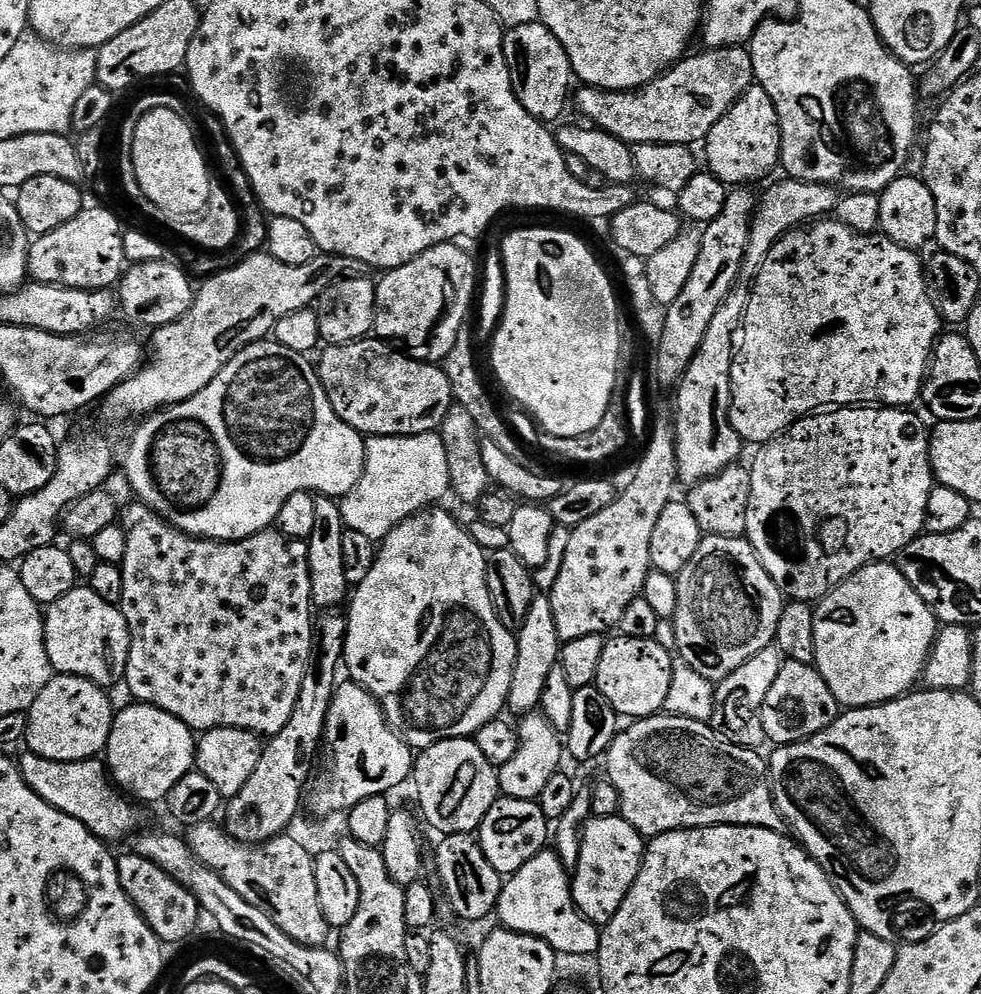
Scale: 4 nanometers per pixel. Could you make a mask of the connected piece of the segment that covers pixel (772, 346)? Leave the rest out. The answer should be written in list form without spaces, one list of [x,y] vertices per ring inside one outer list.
[[[820,218],[803,226],[797,226],[784,233],[780,241],[770,250],[763,266],[755,273],[756,285],[751,285],[748,293],[748,309],[743,325],[738,333],[736,355],[732,357],[732,401],[730,402],[730,422],[741,441],[748,440],[755,446],[763,446],[779,436],[796,421],[811,416],[817,410],[829,406],[883,406],[886,408],[908,408],[922,396],[924,377],[932,359],[932,350],[942,335],[942,321],[938,310],[928,296],[924,281],[924,264],[917,253],[904,248],[883,234],[861,234],[847,228],[835,218]]]

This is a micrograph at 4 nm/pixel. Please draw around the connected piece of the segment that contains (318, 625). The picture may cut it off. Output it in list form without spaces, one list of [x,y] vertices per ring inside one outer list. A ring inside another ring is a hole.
[[[324,610],[315,617],[310,662],[306,662],[302,690],[298,692],[290,720],[263,745],[257,769],[242,790],[225,805],[224,829],[233,840],[241,844],[264,844],[289,829],[310,774],[308,762],[323,741],[325,719],[338,683],[336,667],[339,669],[344,659],[344,636],[347,633],[348,617],[343,611]]]

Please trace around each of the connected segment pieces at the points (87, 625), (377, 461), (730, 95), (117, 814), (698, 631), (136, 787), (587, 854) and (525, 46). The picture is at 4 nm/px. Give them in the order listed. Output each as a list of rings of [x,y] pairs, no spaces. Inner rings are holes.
[[[72,588],[44,612],[46,654],[53,669],[66,676],[81,676],[101,686],[120,684],[128,665],[130,630],[119,607],[92,588]]]
[[[439,431],[417,436],[370,436],[364,446],[364,473],[358,486],[339,501],[340,513],[345,529],[358,530],[358,534],[366,534],[366,538],[383,542],[404,520],[439,505],[440,499],[448,496],[450,489],[450,467]]]
[[[747,47],[710,48],[697,56],[688,54],[656,80],[629,92],[607,92],[605,88],[575,89],[576,108],[594,128],[609,132],[630,145],[683,144],[696,146],[734,106],[740,95],[753,87],[752,54]]]
[[[25,751],[23,755],[24,757],[19,757],[18,767],[26,786],[36,791],[47,804],[62,810],[62,814],[78,818],[78,822],[82,822],[82,826],[89,828],[99,840],[113,842],[112,840],[122,839],[123,841],[141,827],[140,816],[132,809],[133,801],[117,791],[105,765],[99,759],[63,764],[29,751]]]
[[[705,535],[703,539],[701,539],[698,550],[694,550],[694,558],[690,558],[690,562],[686,562],[684,569],[680,571],[674,579],[676,582],[676,609],[671,618],[674,638],[676,639],[674,652],[686,666],[694,670],[695,673],[700,674],[702,678],[711,682],[722,681],[730,674],[734,674],[734,670],[738,670],[738,666],[750,662],[750,658],[754,658],[754,654],[758,654],[764,648],[773,647],[779,620],[783,616],[784,607],[786,605],[786,597],[784,593],[778,590],[778,586],[772,581],[770,574],[766,574],[762,562],[756,557],[756,552],[752,549],[752,543],[750,543],[748,539],[738,536]]]
[[[139,702],[129,703],[129,708],[124,708],[115,713],[112,718],[112,729],[106,749],[106,768],[110,773],[117,789],[123,790],[133,801],[145,800],[152,804],[155,800],[167,801],[170,790],[178,786],[178,782],[187,772],[193,771],[196,762],[196,741],[192,729],[186,726],[174,714],[166,714],[166,710],[158,710],[149,704]]]
[[[617,814],[610,818],[592,818],[584,825],[580,838],[578,864],[571,873],[572,897],[576,908],[590,923],[603,926],[618,914],[618,906],[630,894],[630,886],[640,873],[646,847],[645,837],[630,822]]]
[[[536,21],[509,29],[504,35],[504,53],[512,69],[512,87],[529,114],[543,124],[558,119],[570,96],[574,73],[569,55],[558,38],[543,23]]]

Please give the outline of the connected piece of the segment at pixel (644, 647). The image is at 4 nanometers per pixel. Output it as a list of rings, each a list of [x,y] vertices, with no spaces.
[[[621,634],[614,636],[604,645],[594,686],[602,698],[610,702],[617,717],[629,716],[627,719],[635,722],[663,713],[674,667],[673,653],[662,647],[656,639],[643,640]]]

